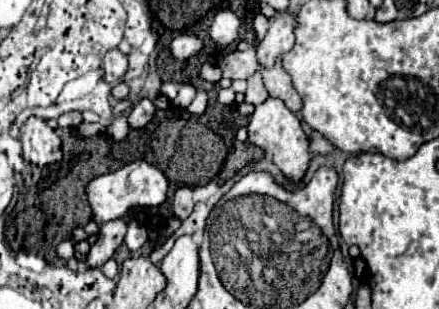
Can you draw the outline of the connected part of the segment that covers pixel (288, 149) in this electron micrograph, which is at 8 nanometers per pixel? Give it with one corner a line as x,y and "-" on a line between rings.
269,97
265,103
257,105
251,115
251,121
247,125
247,131
249,131
249,141
259,145
265,153
271,153
273,161
285,173
285,177
295,179
295,181
303,177
303,173
307,171
307,165
309,165
309,151
307,151
309,139
305,135
305,131
301,129
299,119
285,107
285,103
281,99

